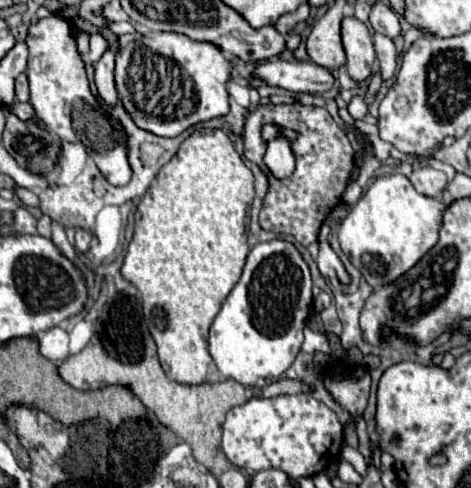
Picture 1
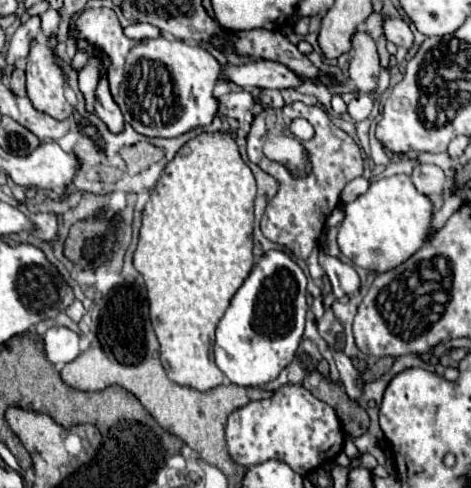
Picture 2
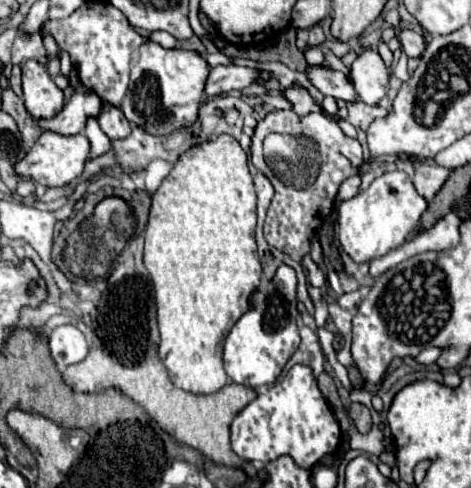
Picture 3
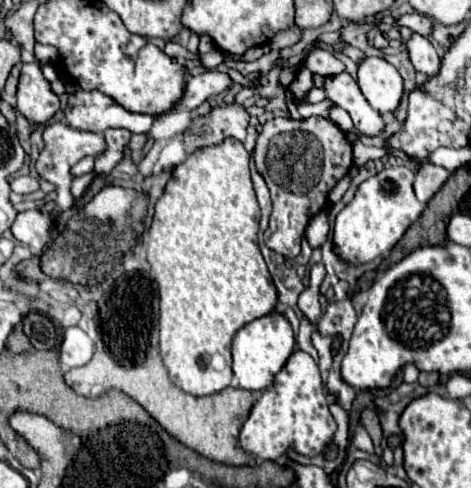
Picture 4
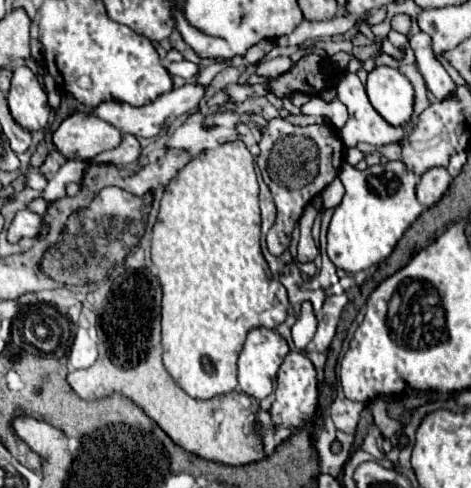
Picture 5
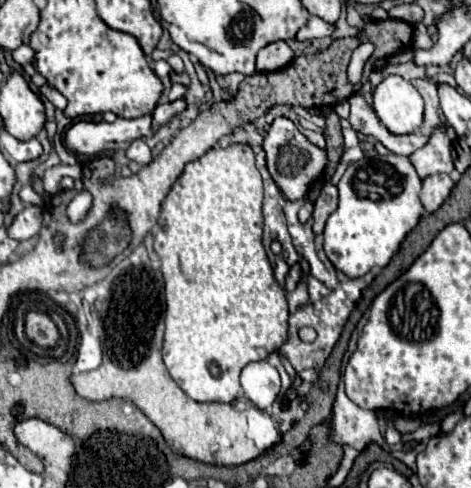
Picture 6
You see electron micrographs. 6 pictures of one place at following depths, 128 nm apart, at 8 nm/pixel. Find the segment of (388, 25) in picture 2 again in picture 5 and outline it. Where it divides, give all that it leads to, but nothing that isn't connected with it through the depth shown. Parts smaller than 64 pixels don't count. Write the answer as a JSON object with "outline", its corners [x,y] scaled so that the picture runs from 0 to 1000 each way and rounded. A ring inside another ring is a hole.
{"outline":[[[887,66],[870,78],[870,98],[879,102],[883,115],[883,131],[892,152],[904,164],[904,176],[913,180],[913,189],[926,197],[926,205],[943,205],[943,197],[951,197],[964,180],[960,160],[951,156],[951,148],[938,139],[934,123],[926,119],[921,102],[917,102],[917,82],[909,70]]]}

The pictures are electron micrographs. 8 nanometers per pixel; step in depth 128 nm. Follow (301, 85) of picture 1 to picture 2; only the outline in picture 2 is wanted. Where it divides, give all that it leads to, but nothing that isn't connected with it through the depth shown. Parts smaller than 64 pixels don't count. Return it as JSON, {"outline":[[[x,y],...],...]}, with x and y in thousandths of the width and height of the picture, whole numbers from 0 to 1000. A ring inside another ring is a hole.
{"outline":[[[548,123],[548,127],[527,127],[514,135],[480,135],[484,164],[497,172],[522,180],[633,180],[650,160],[633,156],[624,143],[594,127],[577,123]]]}

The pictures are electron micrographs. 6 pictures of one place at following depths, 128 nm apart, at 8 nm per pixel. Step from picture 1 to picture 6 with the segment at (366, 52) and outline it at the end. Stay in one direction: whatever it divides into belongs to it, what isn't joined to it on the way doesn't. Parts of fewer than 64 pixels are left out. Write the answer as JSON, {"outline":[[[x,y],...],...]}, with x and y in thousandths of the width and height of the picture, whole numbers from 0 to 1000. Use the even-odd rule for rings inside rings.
{"outline":[[[820,156],[794,184],[790,217],[807,250],[837,275],[883,270],[896,254],[896,197],[854,156]]]}

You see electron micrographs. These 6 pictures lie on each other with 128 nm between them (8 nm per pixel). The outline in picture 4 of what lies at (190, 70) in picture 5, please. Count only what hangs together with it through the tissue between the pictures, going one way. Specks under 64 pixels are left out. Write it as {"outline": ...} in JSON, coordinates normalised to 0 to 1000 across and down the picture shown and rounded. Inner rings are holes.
{"outline":[[[454,98],[454,102],[446,102],[442,111],[433,111],[425,123],[429,123],[429,131],[433,131],[437,139],[459,139],[476,119],[471,119],[471,107]]]}

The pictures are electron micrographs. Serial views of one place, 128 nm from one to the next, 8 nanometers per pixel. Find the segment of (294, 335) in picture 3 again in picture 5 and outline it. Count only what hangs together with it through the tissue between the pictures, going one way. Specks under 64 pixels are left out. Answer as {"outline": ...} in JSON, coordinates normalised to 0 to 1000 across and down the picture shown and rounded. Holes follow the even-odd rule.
{"outline":[[[569,672],[527,680],[518,713],[505,730],[505,791],[518,807],[544,820],[577,803],[586,762],[611,725],[611,701]]]}

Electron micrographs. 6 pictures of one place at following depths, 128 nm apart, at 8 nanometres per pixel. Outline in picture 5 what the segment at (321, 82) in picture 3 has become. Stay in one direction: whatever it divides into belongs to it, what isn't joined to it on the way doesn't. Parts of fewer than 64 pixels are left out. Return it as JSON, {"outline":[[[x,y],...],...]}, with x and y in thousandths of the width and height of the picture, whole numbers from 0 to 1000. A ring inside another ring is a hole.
{"outline":[[[726,148],[713,156],[713,201],[735,213],[739,230],[743,230],[743,242],[735,250],[735,258],[722,266],[722,283],[730,291],[735,303],[747,303],[764,291],[777,291],[777,295],[794,295],[794,299],[811,299],[811,295],[828,295],[828,291],[841,291],[841,287],[854,287],[862,279],[858,262],[841,262],[832,254],[824,254],[786,213],[781,197],[777,197],[777,184],[773,184],[773,172],[760,164],[756,152],[743,152],[743,148]]]}

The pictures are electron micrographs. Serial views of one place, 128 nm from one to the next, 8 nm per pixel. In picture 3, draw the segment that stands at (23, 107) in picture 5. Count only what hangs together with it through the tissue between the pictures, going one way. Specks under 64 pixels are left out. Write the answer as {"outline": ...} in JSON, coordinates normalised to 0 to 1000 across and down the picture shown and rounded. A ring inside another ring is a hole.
{"outline":[[[55,123],[47,131],[47,180],[51,217],[68,242],[110,242],[136,221],[132,184],[81,123]]]}

